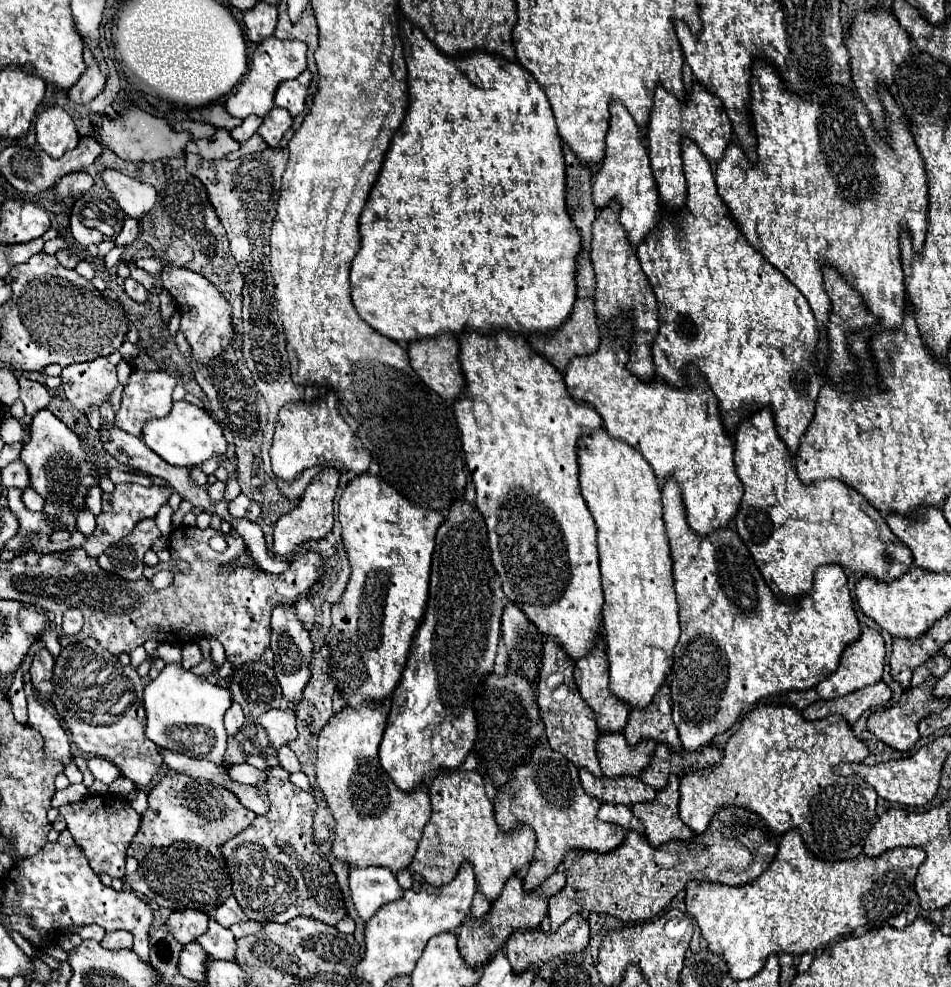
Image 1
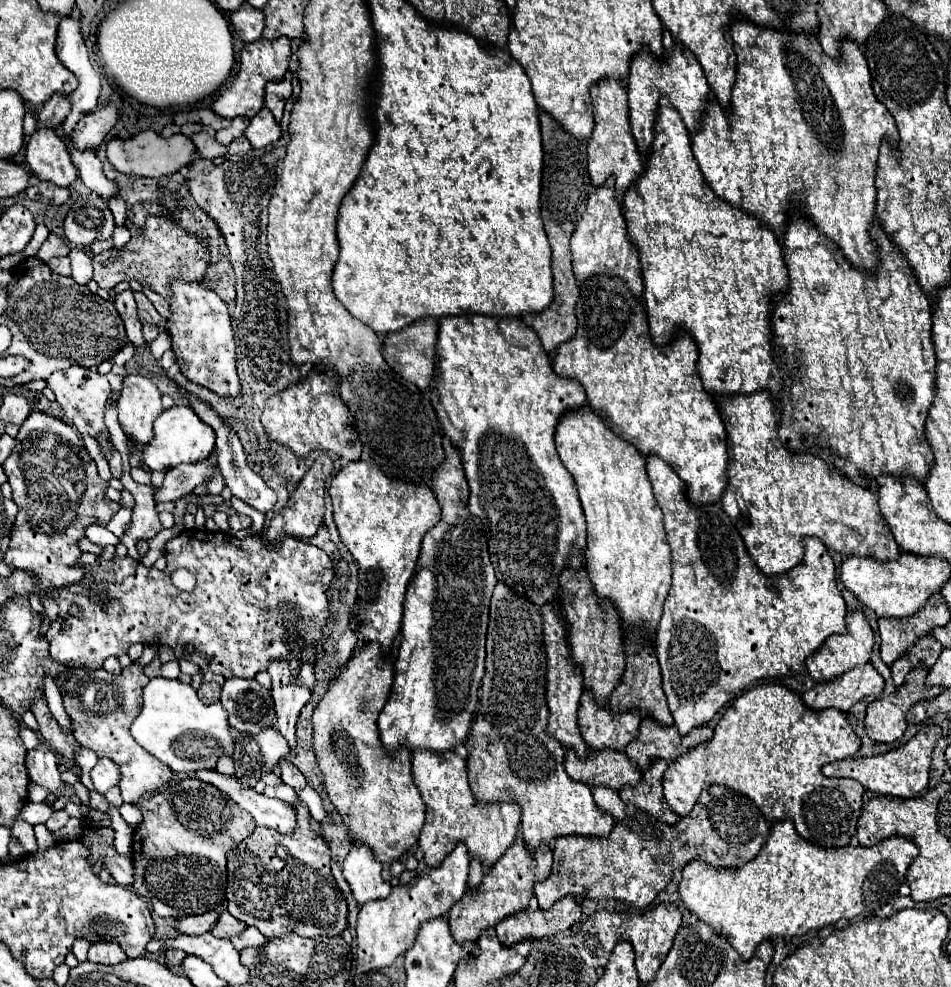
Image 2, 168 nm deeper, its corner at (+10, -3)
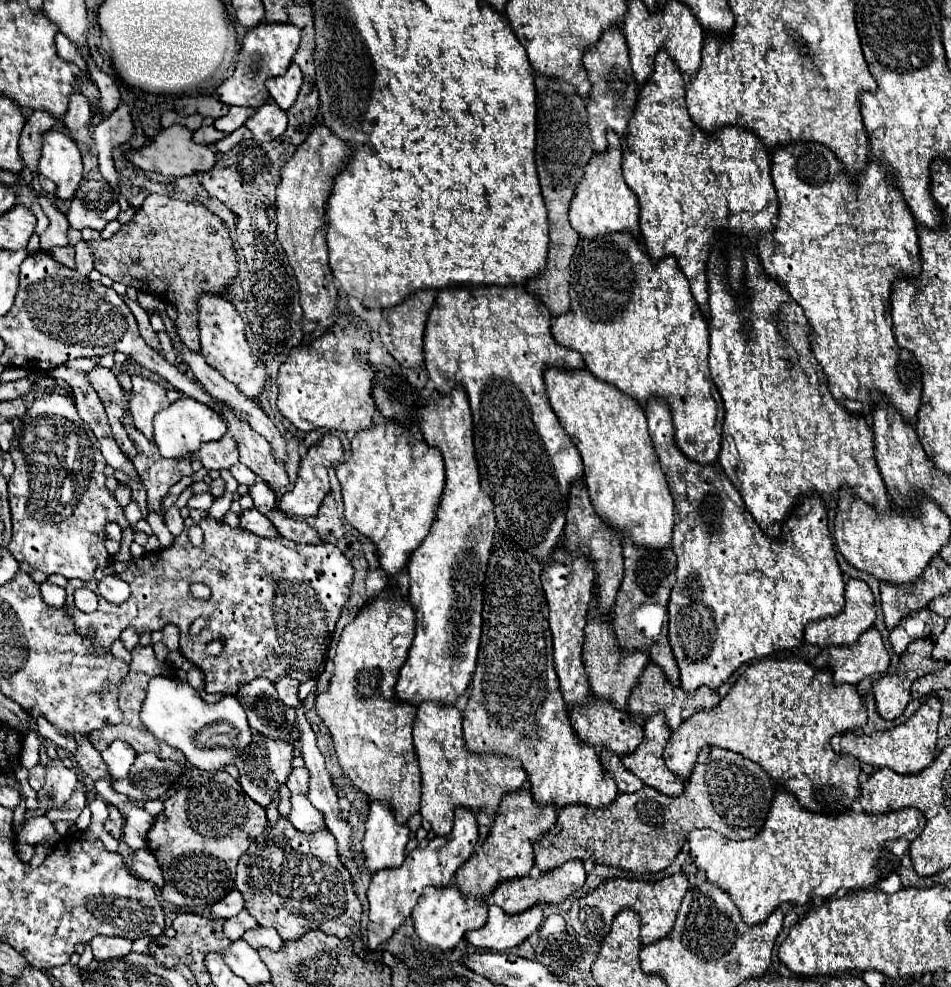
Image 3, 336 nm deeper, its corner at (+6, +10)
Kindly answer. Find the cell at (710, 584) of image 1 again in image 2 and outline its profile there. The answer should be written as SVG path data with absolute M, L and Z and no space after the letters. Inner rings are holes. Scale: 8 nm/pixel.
M647 456L647 474L651 478L651 484L653 484L653 492L655 492L655 498L665 514L665 532L667 532L667 542L671 546L671 552L673 552L673 582L671 582L671 590L667 594L667 600L663 604L663 616L661 616L661 622L659 622L659 628L657 628L657 634L655 634L655 652L657 652L657 658L659 658L659 664L661 664L661 674L663 674L663 690L667 694L667 702L669 702L669 710L675 718L675 726L681 730L681 734L685 736L691 728L695 726L703 726L707 724L715 712L721 708L721 706L727 706L729 702L733 702L743 690L747 690L749 686L753 686L755 682L759 680L765 680L765 678L775 678L775 676L791 676L791 674L797 674L803 670L805 666L805 658L809 654L813 654L815 650L821 648L821 644L831 636L831 634L845 634L845 616L847 616L847 610L845 610L845 600L837 588L837 578L835 578L835 564L833 564L833 558L829 554L829 550L825 548L825 544L819 540L819 538L805 538L803 546L805 546L805 556L803 560L787 570L785 574L781 576L767 576L763 574L757 564L753 562L753 558L749 556L747 548L745 548L745 542L743 538L739 536L739 532L735 530L731 518L725 514L723 506L719 502L715 504L701 504L701 506L695 506L689 502L687 498L687 488L685 488L685 482L673 472L673 468L669 468L667 462L663 462L659 456Z

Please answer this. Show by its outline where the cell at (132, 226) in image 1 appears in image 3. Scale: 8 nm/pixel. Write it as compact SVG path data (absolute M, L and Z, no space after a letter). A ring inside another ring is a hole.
M125 103L119 105L113 113L97 119L95 123L93 141L97 149L97 159L99 159L99 171L113 189L119 187L119 177L113 165L111 149L129 141L131 135L133 135L133 123L129 115L129 107Z

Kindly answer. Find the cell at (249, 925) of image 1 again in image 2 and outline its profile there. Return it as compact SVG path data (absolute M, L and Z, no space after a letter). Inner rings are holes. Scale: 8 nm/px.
M247 928L239 938L235 936L233 940L233 946L237 948L237 950L243 950L243 948L249 948L249 946L261 946L263 948L263 944L267 942L267 938L261 934L261 932L257 932L257 928Z

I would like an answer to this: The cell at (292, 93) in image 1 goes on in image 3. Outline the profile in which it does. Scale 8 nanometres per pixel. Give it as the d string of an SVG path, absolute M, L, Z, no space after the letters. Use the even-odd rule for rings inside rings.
M295 63L289 65L289 69L287 69L285 75L267 79L267 83L265 83L267 91L271 93L271 97L275 99L275 103L283 111L287 111L295 103L301 85L303 85L303 75L301 75L301 69Z

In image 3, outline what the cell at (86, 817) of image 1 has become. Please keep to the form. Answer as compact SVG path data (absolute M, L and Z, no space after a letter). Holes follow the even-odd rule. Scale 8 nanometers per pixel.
M139 849L139 851L133 851L133 865L131 865L131 871L139 877L139 879L145 879L145 881L151 881L155 883L157 887L163 885L163 875L161 875L161 869L155 861L153 855L149 855L147 849Z

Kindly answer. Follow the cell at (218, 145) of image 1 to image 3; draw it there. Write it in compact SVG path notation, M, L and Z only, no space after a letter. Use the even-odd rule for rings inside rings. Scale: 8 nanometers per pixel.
M205 119L205 121L203 121L203 127L193 133L193 141L205 143L205 145L213 145L213 143L217 143L217 141L223 139L223 137L225 137L225 135L213 127L213 119Z

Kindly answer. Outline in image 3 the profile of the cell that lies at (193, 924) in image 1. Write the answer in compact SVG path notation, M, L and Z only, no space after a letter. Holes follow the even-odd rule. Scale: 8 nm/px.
M231 891L225 899L221 899L221 903L213 903L211 913L217 919L229 919L233 915L237 915L237 911L241 911L245 907L245 901L241 897L239 891Z

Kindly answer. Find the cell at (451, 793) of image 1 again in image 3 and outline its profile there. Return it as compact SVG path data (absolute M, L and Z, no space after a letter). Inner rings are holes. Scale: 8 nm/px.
M421 703L417 709L415 725L413 725L413 745L423 777L423 795L421 795L421 817L431 823L431 829L437 837L445 837L453 829L453 813L461 805L471 811L485 811L491 819L495 819L499 803L505 795L519 791L527 783L525 771L513 759L501 759L497 755L475 755L465 749L463 729L461 729L461 713L455 705L441 705L441 703Z

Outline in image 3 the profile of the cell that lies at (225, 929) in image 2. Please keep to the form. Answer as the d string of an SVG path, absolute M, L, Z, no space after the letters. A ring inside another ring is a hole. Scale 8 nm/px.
M247 909L241 911L239 915L227 919L227 921L223 923L223 931L225 931L225 935L227 935L231 941L241 939L241 935L243 935L247 929L253 929L253 927L257 927L257 921L249 915Z

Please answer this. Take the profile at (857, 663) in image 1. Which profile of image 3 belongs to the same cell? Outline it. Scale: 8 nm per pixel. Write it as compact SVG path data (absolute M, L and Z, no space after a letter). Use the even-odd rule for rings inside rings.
M849 579L845 585L845 609L843 609L843 613L837 617L827 617L827 619L809 623L805 627L805 641L811 645L817 645L821 649L853 645L853 643L857 643L857 639L865 631L869 631L873 627L873 623L875 623L875 603L873 603L871 589L861 579Z

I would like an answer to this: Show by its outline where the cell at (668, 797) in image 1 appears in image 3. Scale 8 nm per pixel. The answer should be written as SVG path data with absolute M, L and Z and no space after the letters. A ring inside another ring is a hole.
M657 713L653 719L645 723L645 737L635 753L625 755L621 761L635 777L639 777L645 785L661 791L669 797L679 797L685 789L681 779L677 779L671 771L667 771L663 763L663 749L669 741L669 727L665 725L665 715Z

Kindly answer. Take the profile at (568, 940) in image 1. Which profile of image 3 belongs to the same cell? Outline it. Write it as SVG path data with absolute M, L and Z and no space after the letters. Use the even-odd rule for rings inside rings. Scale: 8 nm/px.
M567 861L561 867L557 867L555 871L543 873L537 879L525 877L525 879L513 879L513 881L501 883L495 889L495 893L493 893L493 901L505 913L517 915L517 913L523 913L523 911L527 911L527 909L531 909L535 905L555 905L555 903L561 903L561 901L569 899L583 885L585 885L585 869L583 869L583 863L581 861Z

